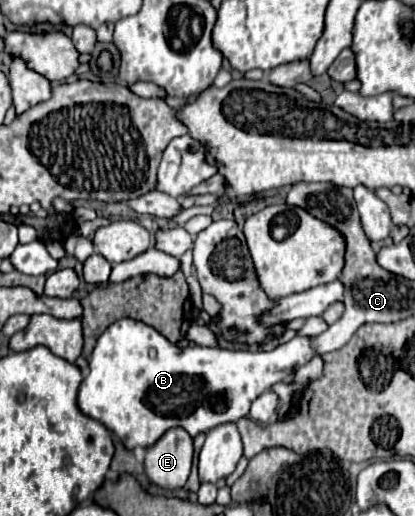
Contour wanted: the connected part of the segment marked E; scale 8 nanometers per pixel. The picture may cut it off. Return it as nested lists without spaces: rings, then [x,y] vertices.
[[[172,427],[146,449],[146,475],[152,483],[166,489],[184,487],[192,469],[192,455],[190,433],[182,427]]]

